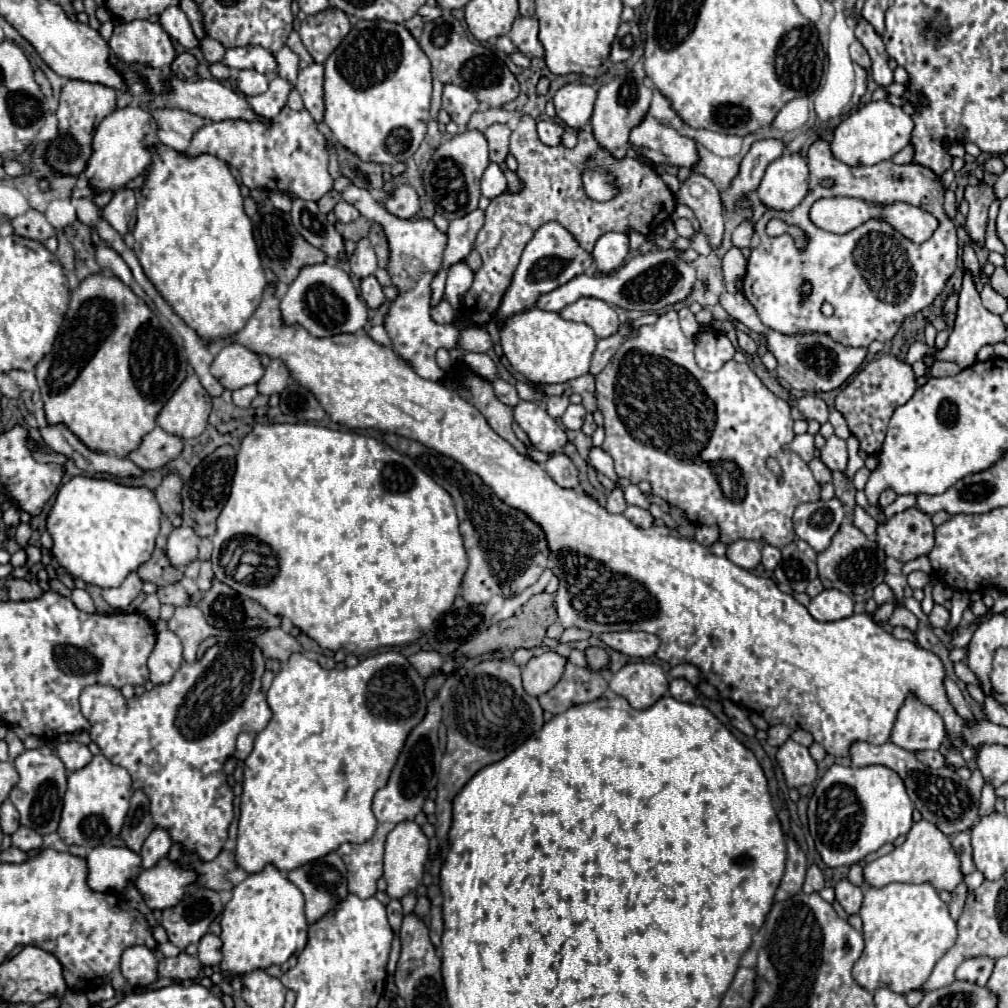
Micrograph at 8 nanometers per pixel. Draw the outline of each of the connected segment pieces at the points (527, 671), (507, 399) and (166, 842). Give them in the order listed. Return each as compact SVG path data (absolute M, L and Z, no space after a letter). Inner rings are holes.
M545 651L529 659L523 667L523 687L529 695L539 697L553 689L565 671L567 659L555 651Z
M495 379L495 381L493 381L493 389L495 389L495 395L497 395L505 405L509 405L509 407L515 407L515 405L521 401L519 395L517 395L515 385L509 385L509 383L503 381L503 379Z
M155 827L149 837L145 839L143 847L141 847L141 857L143 857L143 867L149 869L153 867L161 857L165 857L171 849L171 835L167 829Z

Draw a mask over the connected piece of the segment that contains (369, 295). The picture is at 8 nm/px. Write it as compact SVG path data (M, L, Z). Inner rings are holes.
M375 275L361 279L361 297L367 301L369 307L379 307L385 301L385 295L383 295L381 285L375 279Z

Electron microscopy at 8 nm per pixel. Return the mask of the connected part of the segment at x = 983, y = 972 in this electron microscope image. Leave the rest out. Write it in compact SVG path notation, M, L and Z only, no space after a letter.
M989 957L967 959L959 965L955 977L961 979L961 981L971 981L971 983L977 983L977 985L985 985L991 977L993 965L995 965L995 959L989 959Z

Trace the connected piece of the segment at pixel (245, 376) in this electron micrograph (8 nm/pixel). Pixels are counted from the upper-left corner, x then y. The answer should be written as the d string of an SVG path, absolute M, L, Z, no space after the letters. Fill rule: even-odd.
M227 343L225 347L221 347L211 363L211 375L231 391L245 385L255 385L263 377L263 373L265 369L259 355L239 343Z

